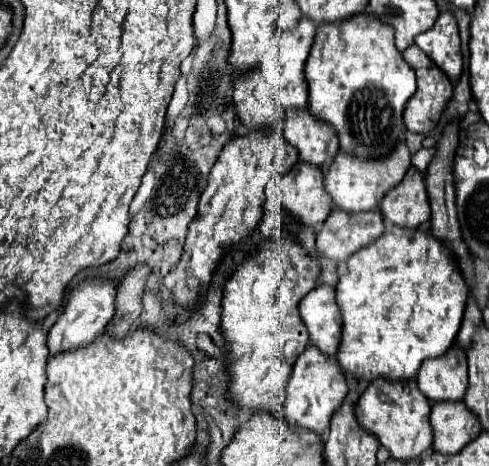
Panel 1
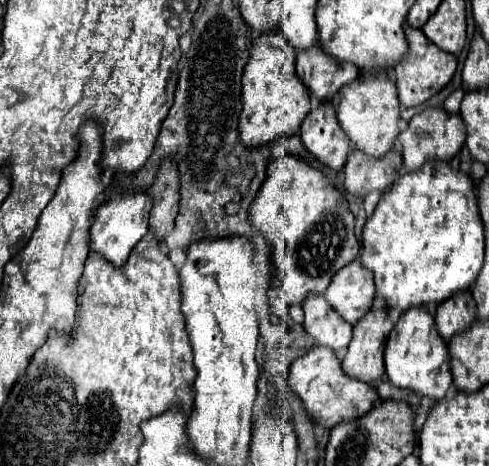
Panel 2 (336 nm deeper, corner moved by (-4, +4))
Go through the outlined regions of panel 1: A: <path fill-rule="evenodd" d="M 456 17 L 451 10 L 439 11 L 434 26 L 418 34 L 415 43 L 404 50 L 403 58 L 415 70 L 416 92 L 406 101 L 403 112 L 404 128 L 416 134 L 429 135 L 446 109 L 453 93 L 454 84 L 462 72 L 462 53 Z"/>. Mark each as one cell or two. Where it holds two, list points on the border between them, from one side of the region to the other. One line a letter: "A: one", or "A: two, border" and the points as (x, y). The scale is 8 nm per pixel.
A: two, border (414, 43), (434, 63), (453, 84)

